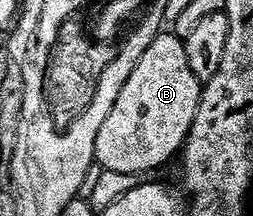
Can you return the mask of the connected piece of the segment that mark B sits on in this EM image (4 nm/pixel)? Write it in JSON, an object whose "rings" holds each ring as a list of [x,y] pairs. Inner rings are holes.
{"rings":[[[173,32],[156,33],[149,48],[145,48],[141,60],[133,64],[133,72],[129,72],[129,80],[121,84],[121,92],[117,92],[117,100],[113,100],[113,108],[109,108],[109,116],[105,116],[105,124],[101,124],[101,132],[97,132],[95,162],[115,174],[143,174],[146,170],[155,170],[158,166],[165,165],[174,154],[176,157],[183,143],[187,141],[187,133],[191,131],[200,93],[201,83],[197,80],[197,76],[193,76],[193,68],[189,68],[183,39]]]}

